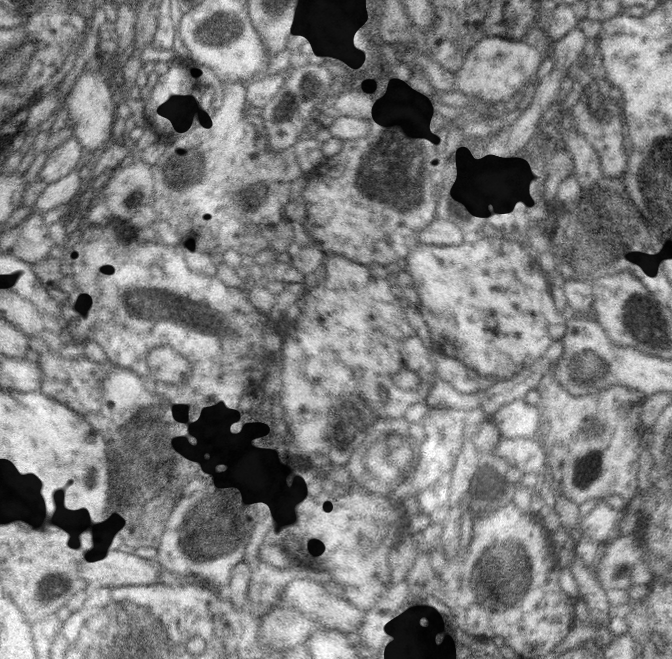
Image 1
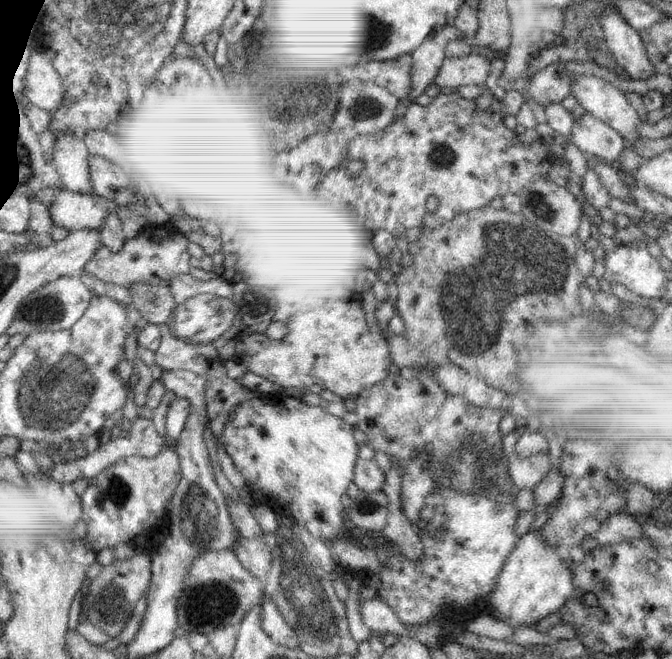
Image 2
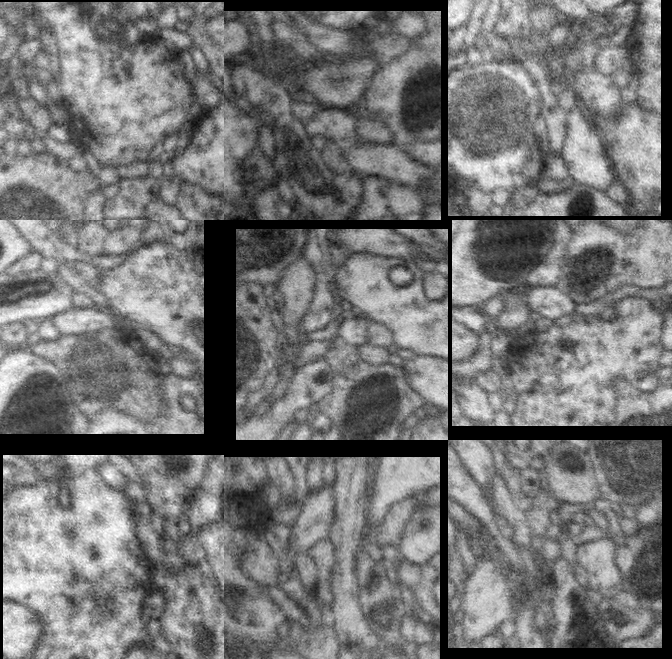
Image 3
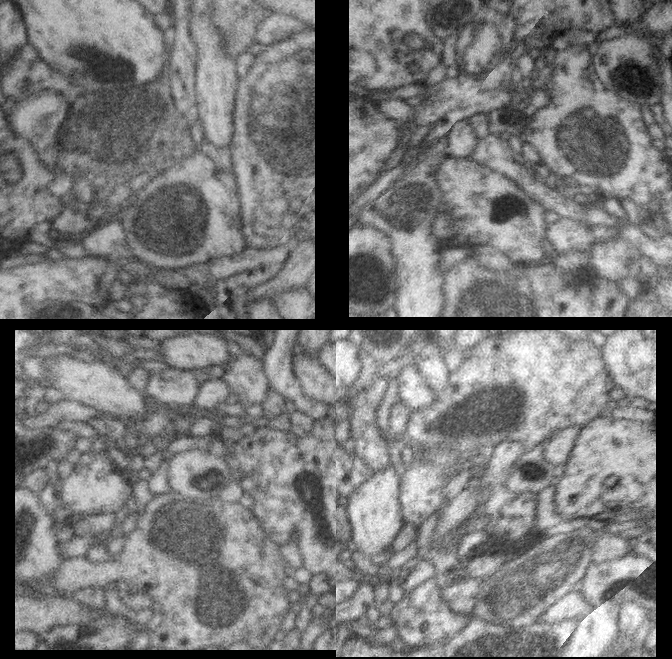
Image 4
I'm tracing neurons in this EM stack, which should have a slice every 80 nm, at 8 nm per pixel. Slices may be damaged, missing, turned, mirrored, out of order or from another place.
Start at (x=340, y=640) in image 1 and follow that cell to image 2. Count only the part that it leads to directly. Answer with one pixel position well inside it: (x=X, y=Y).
(x=72, y=211)

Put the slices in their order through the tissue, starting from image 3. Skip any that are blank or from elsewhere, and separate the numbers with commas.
3, 2, 4, 1

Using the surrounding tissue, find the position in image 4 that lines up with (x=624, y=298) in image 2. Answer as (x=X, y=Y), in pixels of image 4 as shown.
(x=86, y=520)

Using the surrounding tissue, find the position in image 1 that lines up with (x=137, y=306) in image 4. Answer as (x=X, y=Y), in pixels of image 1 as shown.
(x=318, y=501)

